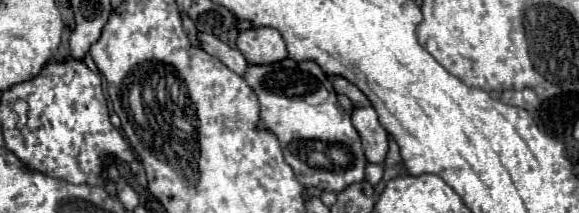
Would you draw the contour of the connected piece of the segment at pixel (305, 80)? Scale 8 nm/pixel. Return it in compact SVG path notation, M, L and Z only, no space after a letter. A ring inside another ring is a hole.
M286 58L282 62L268 64L268 66L248 66L246 82L258 96L260 118L262 118L260 124L278 136L282 152L284 152L284 160L290 164L290 168L294 170L294 174L302 186L316 186L320 190L338 194L346 186L364 180L366 156L364 156L364 150L360 144L360 136L358 136L356 128L352 126L350 112L338 104L336 92L334 92L330 80L326 78L326 74L320 70L320 66L316 62L306 62L306 60L294 62L294 60ZM318 88L328 92L328 98L322 104L314 104L314 90L318 90ZM308 140L318 140L318 142L324 142L326 146L340 144L342 148L348 150L348 156L350 156L348 166L340 168L338 172L310 166L306 162L306 148L304 148L304 144Z

